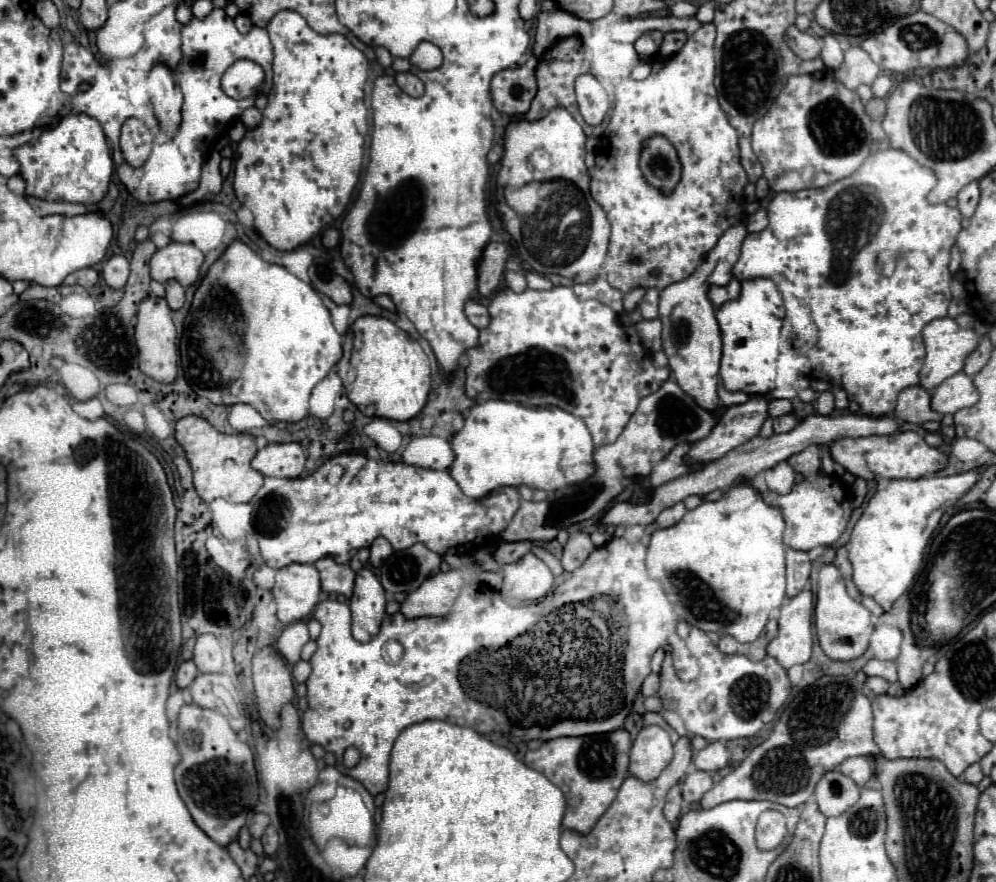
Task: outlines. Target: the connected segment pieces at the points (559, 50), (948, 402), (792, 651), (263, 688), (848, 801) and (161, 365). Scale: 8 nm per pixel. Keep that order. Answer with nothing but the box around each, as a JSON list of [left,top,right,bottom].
[[522,37,598,137],[930,371,978,413],[766,589,814,669],[252,645,294,729],[814,771,860,817],[136,295,178,383]]

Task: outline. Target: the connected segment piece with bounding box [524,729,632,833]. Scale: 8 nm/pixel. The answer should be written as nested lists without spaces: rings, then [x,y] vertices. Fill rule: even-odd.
[[[616,729],[608,735],[588,735],[588,737],[560,737],[544,743],[536,751],[528,751],[524,763],[540,773],[544,773],[552,783],[556,783],[566,797],[566,813],[562,825],[588,833],[602,813],[614,801],[622,781],[628,777],[628,751],[630,735],[624,729]]]

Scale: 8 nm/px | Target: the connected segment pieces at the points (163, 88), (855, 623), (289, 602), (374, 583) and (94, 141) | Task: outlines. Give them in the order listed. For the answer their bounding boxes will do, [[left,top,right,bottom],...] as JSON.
[[148,65,182,135],[814,563,874,661],[274,563,320,625],[350,569,386,643],[12,113,114,203]]

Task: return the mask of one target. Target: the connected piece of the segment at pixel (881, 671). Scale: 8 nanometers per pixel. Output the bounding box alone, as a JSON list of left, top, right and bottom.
[862,659,898,683]

